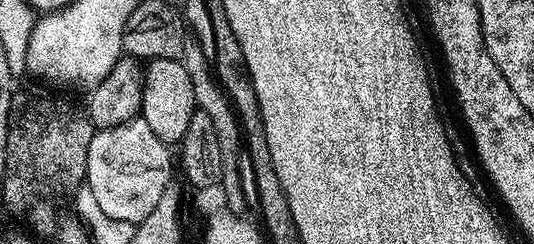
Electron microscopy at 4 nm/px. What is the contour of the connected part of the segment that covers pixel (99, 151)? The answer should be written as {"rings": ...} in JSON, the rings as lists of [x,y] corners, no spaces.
{"rings":[[[137,117],[105,131],[97,130],[90,141],[86,186],[94,192],[98,206],[114,221],[138,224],[169,194],[174,155],[154,135],[144,118]]]}

